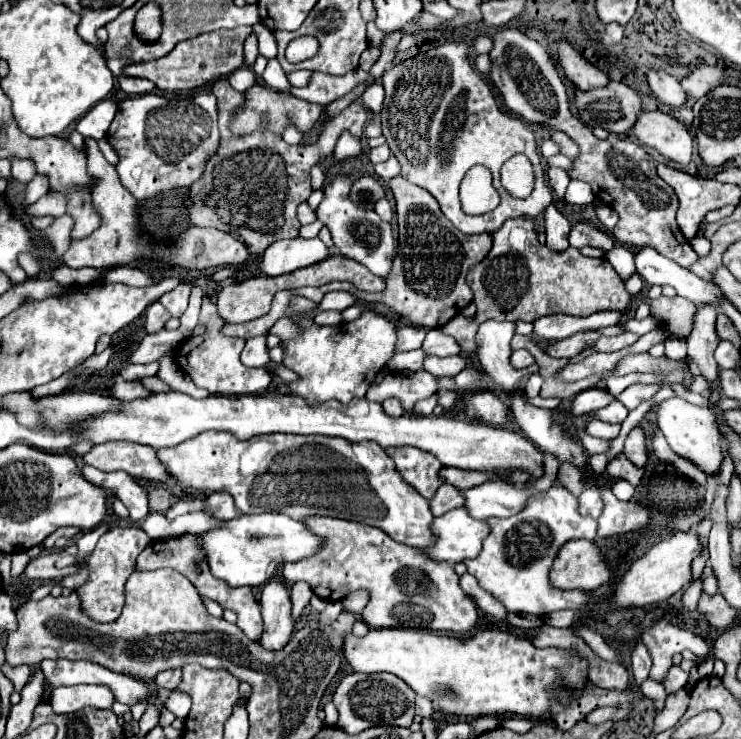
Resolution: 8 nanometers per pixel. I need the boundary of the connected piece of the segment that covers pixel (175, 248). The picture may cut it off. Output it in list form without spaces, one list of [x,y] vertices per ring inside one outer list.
[[[85,139],[85,145],[87,145],[89,173],[97,177],[97,185],[93,189],[93,205],[101,213],[103,223],[89,237],[81,241],[71,241],[71,247],[63,257],[65,265],[79,269],[79,267],[107,267],[107,265],[123,265],[123,263],[129,265],[133,261],[151,261],[161,265],[187,265],[187,269],[207,271],[223,265],[245,263],[245,259],[249,257],[247,247],[235,237],[231,237],[229,233],[223,233],[219,229],[185,225],[181,233],[175,233],[171,237],[161,237],[161,239],[141,231],[141,221],[139,221],[141,203],[135,197],[131,197],[131,193],[127,193],[127,189],[121,185],[119,175],[115,173],[115,167],[105,161],[103,153],[97,147],[97,141]]]

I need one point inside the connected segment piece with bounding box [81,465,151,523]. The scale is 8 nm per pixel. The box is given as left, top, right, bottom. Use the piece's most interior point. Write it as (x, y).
(134, 498)

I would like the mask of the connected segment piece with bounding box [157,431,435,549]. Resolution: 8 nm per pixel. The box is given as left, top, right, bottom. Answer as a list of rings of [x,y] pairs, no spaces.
[[[207,431],[171,449],[159,449],[159,459],[167,465],[167,471],[183,489],[199,489],[203,493],[227,491],[235,499],[239,513],[283,513],[291,519],[303,519],[309,515],[327,515],[337,519],[359,521],[371,527],[379,527],[393,541],[409,547],[427,547],[435,541],[431,535],[431,509],[429,501],[421,497],[411,485],[399,477],[391,457],[375,441],[351,443],[339,437],[323,435],[263,435],[251,437],[251,441],[239,441],[230,432]]]

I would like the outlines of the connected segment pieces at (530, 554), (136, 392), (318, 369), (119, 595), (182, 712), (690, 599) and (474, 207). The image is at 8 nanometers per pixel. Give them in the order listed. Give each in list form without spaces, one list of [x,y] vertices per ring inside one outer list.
[[[553,483],[543,497],[527,501],[523,511],[507,519],[487,519],[491,533],[485,539],[479,557],[463,561],[467,571],[487,593],[513,613],[545,617],[559,609],[583,609],[589,601],[585,591],[563,591],[549,585],[549,569],[559,547],[569,539],[595,539],[597,521],[593,517],[579,515],[577,507],[577,497],[573,497],[561,483]]]
[[[119,379],[119,381],[111,387],[109,395],[113,395],[113,397],[119,399],[119,401],[121,401],[121,399],[123,399],[123,401],[131,401],[131,399],[137,399],[137,397],[147,397],[149,391],[145,391],[139,383],[129,383],[129,381]]]
[[[291,297],[291,301],[289,301],[289,309],[287,309],[285,317],[291,319],[301,329],[301,335],[295,337],[295,339],[281,341],[281,347],[283,347],[283,365],[289,367],[289,369],[293,369],[299,375],[297,381],[287,383],[287,391],[291,395],[303,397],[307,401],[307,405],[317,405],[317,403],[323,403],[323,401],[329,401],[329,399],[337,399],[339,403],[349,403],[351,399],[365,397],[365,393],[367,393],[369,385],[373,383],[375,375],[387,365],[387,361],[391,359],[391,355],[395,351],[395,341],[397,341],[395,327],[389,325],[387,319],[381,317],[381,315],[377,315],[375,311],[363,311],[359,319],[355,319],[351,323],[345,323],[345,327],[343,325],[319,327],[311,319],[301,319],[302,313],[312,310],[317,306],[317,304],[304,297]]]
[[[111,527],[105,535],[101,535],[95,551],[91,553],[91,575],[87,585],[83,585],[77,593],[81,597],[85,613],[99,623],[115,621],[123,609],[125,597],[125,583],[127,577],[135,571],[139,553],[149,545],[149,535],[141,527]]]
[[[173,691],[173,693],[169,695],[169,699],[165,701],[165,707],[167,707],[175,717],[185,719],[187,713],[189,713],[189,709],[191,709],[191,697],[187,697],[187,695],[181,693],[181,691]]]
[[[699,579],[699,581],[695,581],[695,583],[691,583],[685,591],[683,591],[683,599],[681,599],[681,603],[683,603],[683,609],[687,609],[687,611],[693,611],[695,607],[697,607],[697,601],[699,601],[699,591],[703,589],[703,579]]]
[[[473,167],[461,183],[461,205],[469,215],[489,213],[499,205],[499,193],[491,185],[487,167]]]

